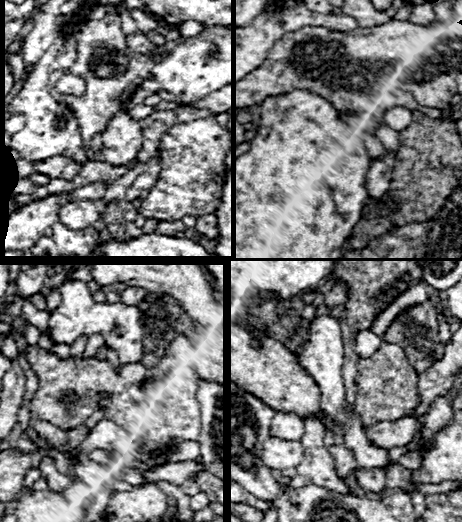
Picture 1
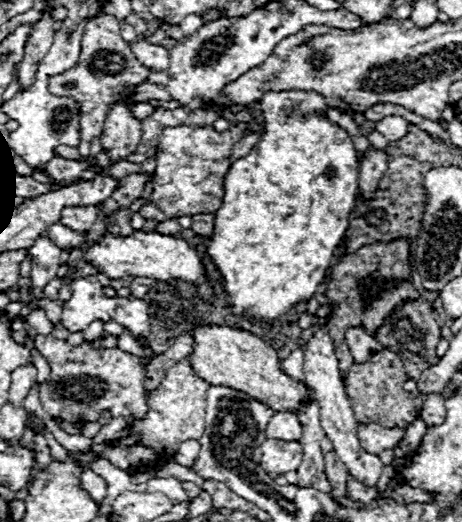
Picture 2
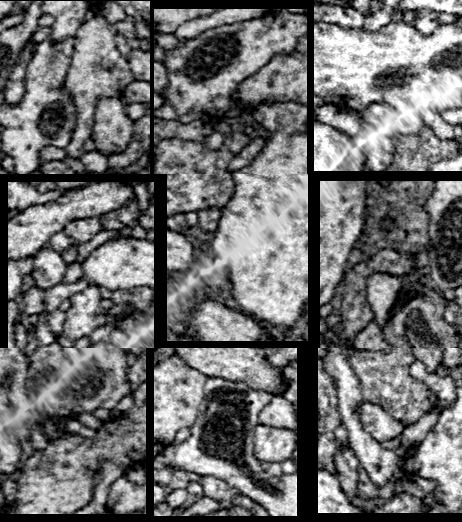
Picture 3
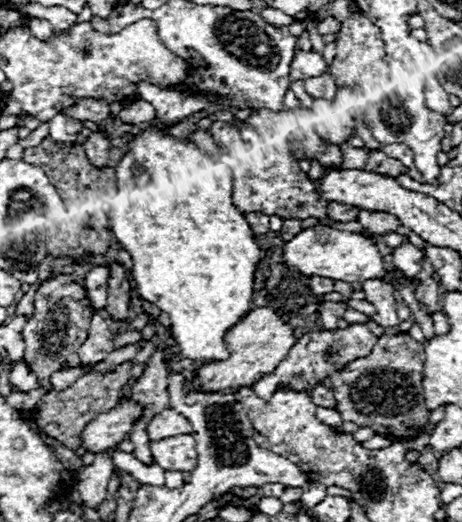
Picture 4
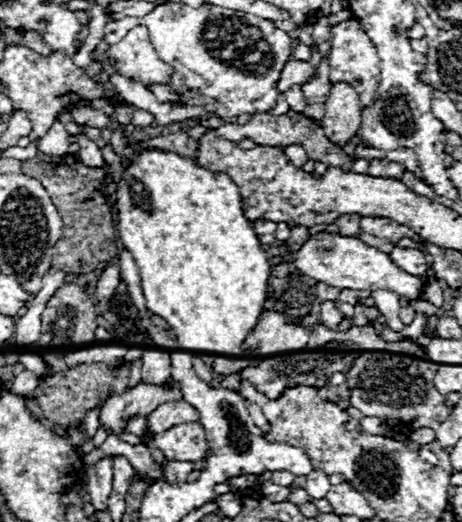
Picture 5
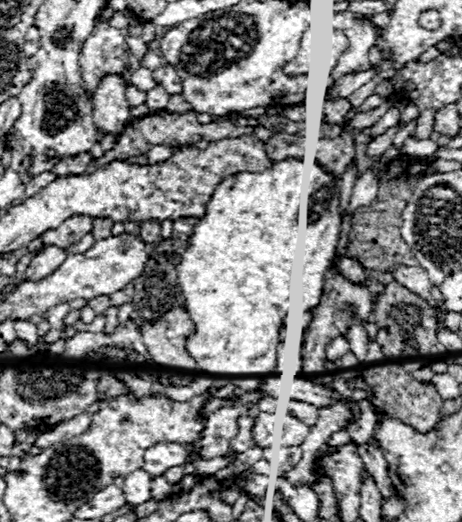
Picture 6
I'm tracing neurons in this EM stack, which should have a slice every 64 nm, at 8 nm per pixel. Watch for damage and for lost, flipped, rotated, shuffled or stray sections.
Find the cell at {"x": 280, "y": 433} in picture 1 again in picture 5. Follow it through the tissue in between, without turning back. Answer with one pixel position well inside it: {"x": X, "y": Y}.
{"x": 164, "y": 417}

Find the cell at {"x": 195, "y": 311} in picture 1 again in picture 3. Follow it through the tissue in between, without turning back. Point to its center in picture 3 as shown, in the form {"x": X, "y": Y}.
{"x": 121, "y": 265}

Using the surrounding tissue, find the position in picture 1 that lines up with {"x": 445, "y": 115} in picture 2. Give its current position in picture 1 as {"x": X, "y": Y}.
{"x": 453, "y": 107}

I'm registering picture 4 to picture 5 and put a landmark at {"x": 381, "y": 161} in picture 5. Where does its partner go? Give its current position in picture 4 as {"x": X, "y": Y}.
{"x": 376, "y": 156}

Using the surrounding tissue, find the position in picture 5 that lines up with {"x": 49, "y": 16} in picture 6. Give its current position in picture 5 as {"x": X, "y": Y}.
{"x": 404, "y": 17}

